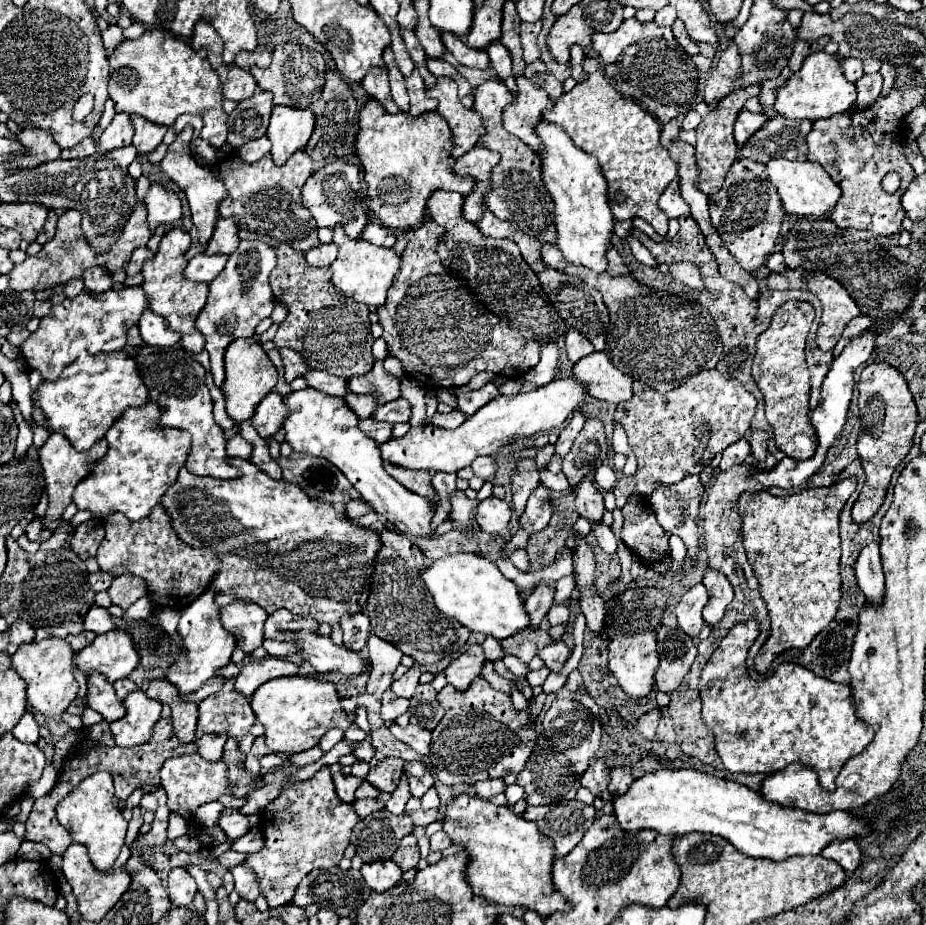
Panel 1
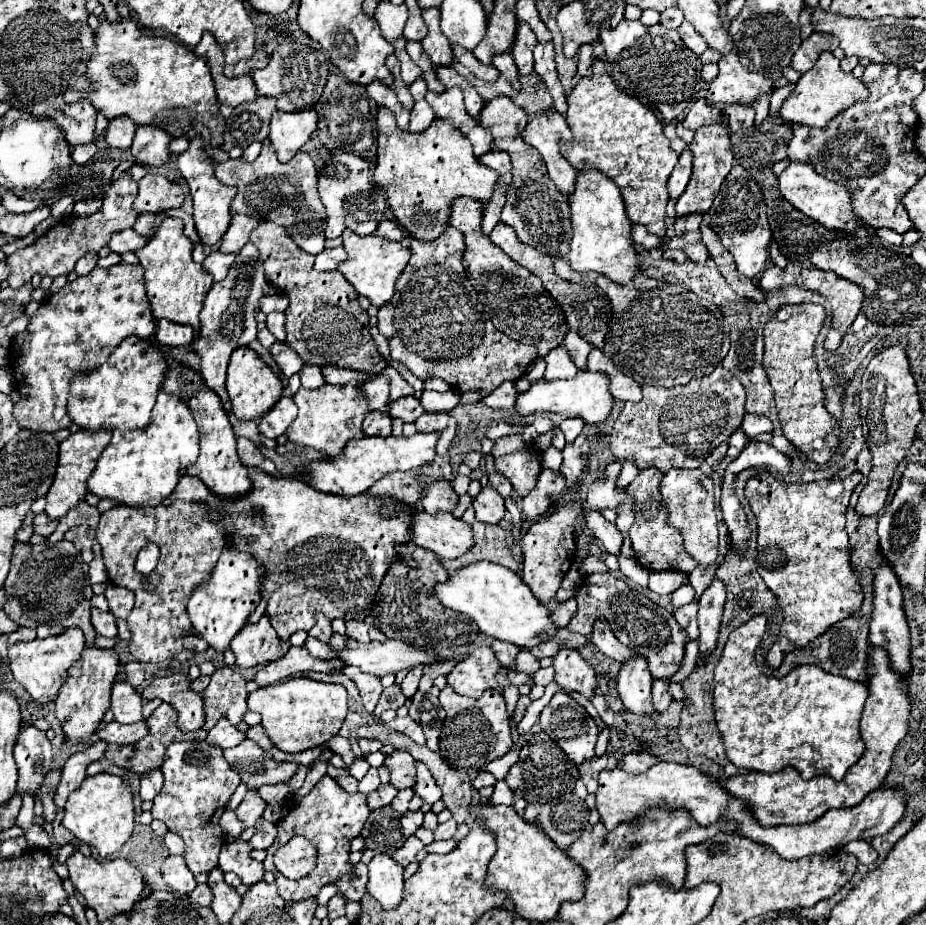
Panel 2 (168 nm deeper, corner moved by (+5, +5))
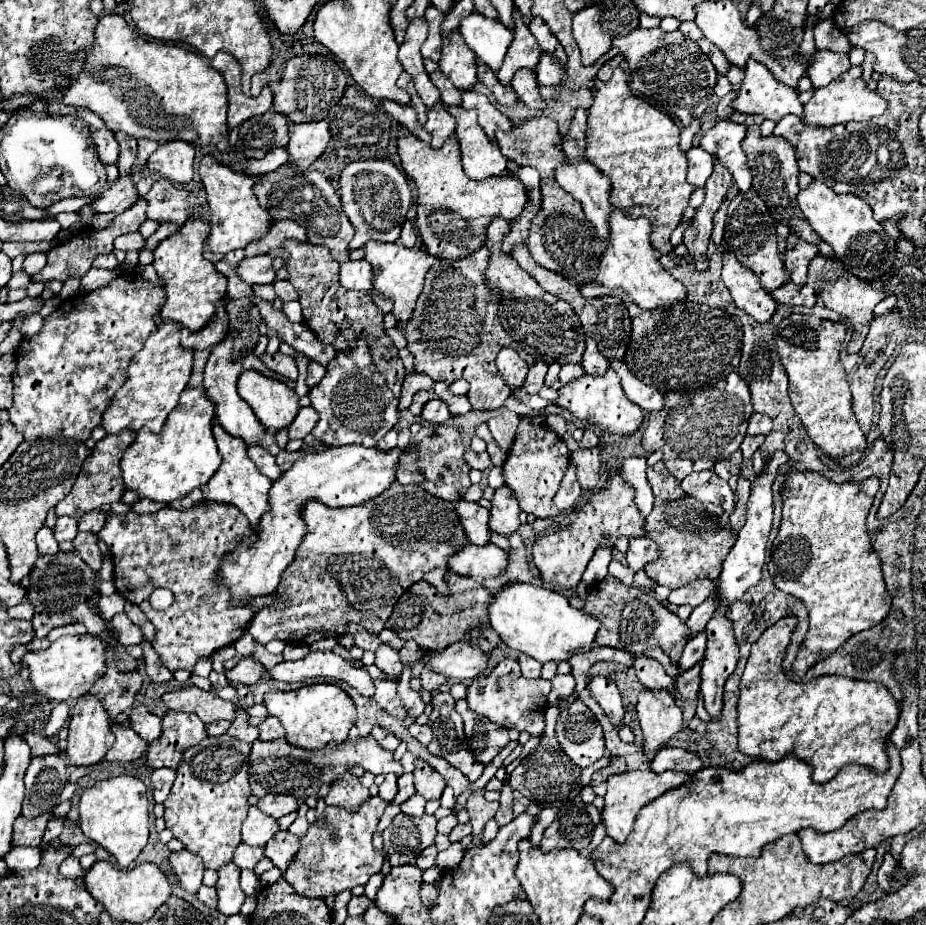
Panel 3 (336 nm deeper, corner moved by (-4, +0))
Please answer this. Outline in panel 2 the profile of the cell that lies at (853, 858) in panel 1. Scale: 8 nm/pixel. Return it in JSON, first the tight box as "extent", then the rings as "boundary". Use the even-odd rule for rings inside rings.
{"extent":[843,840,879,864],"boundary":[[[857,840],[857,842],[849,842],[849,844],[845,844],[843,846],[849,854],[853,854],[853,856],[857,856],[857,860],[861,862],[861,864],[875,864],[877,860],[879,860],[879,854],[875,852],[875,848],[869,844],[869,842],[861,842],[861,840]]]}

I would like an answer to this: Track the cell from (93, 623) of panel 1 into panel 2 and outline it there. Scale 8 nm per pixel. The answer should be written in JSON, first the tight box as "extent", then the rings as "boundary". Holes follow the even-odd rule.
{"extent":[91,608,117,638],"boundary":[[[93,608],[91,610],[91,620],[93,620],[93,626],[95,626],[97,634],[107,636],[107,638],[117,636],[117,624],[115,624],[115,616],[111,612],[103,612],[103,610]]]}

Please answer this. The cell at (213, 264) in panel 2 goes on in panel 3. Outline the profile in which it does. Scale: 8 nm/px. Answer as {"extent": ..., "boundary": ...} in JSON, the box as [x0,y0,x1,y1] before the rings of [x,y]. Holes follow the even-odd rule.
{"extent":[236,255,274,285],"boundary":[[[256,255],[256,257],[246,257],[238,263],[236,267],[238,277],[248,283],[248,285],[264,285],[264,283],[274,283],[274,271],[272,271],[272,257],[270,255]]]}

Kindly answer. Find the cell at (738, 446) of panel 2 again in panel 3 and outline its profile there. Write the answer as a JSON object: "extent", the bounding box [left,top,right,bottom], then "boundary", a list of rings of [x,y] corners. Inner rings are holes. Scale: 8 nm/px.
{"extent":[740,435,764,459],"boundary":[[[746,435],[744,437],[744,441],[742,441],[742,445],[740,445],[740,451],[742,451],[742,455],[744,455],[744,459],[750,459],[752,457],[752,453],[760,447],[764,443],[764,437],[762,435]]]}

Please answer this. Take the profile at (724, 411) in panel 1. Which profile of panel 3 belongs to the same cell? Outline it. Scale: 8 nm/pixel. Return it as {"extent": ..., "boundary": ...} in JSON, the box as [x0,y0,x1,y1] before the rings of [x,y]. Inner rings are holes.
{"extent":[642,371,752,481],"boundary":[[[732,371],[718,383],[698,391],[664,393],[664,409],[648,415],[648,427],[642,433],[642,449],[646,453],[662,451],[666,469],[682,481],[694,471],[714,469],[720,459],[730,457],[746,437],[746,427],[752,415],[752,397],[748,385]]]}

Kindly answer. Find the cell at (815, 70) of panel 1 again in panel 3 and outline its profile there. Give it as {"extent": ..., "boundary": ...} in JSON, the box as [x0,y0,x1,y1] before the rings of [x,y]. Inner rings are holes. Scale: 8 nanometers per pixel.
{"extent":[802,67,886,127],"boundary":[[[850,67],[842,77],[814,91],[812,99],[804,105],[802,123],[818,125],[818,127],[832,127],[832,125],[848,123],[848,121],[866,121],[870,117],[882,115],[884,111],[886,111],[886,101],[876,91],[866,87],[866,83],[862,81],[862,69]]]}

